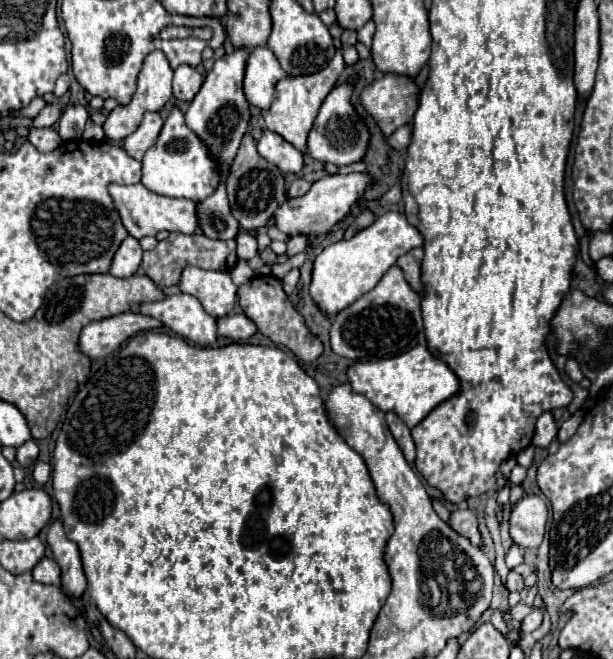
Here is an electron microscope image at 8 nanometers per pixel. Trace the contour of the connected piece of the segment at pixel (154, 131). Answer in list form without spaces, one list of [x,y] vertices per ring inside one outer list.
[[[158,111],[146,113],[140,127],[124,139],[124,149],[128,151],[128,155],[140,161],[142,155],[146,153],[146,149],[150,149],[156,143],[158,135],[162,131],[162,125],[164,125],[164,119]]]

